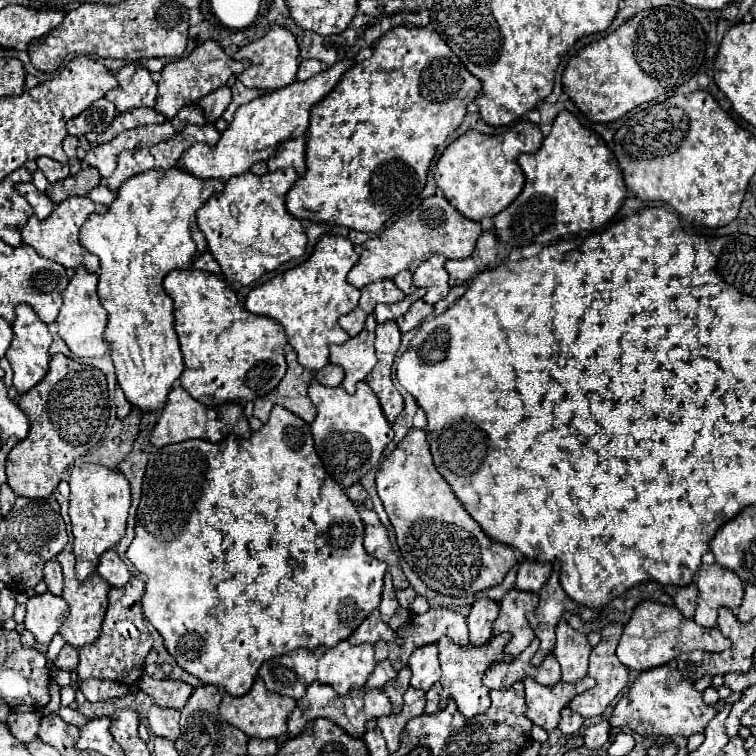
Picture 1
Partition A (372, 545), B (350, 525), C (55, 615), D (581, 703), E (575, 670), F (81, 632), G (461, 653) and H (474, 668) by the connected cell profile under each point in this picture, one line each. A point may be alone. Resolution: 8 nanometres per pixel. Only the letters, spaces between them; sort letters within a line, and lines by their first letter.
A
B
C
D
E
F
G H

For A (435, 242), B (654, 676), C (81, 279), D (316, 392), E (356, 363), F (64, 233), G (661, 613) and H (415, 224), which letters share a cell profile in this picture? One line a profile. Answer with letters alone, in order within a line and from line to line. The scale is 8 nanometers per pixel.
A H
B
C
D
E
F
G

